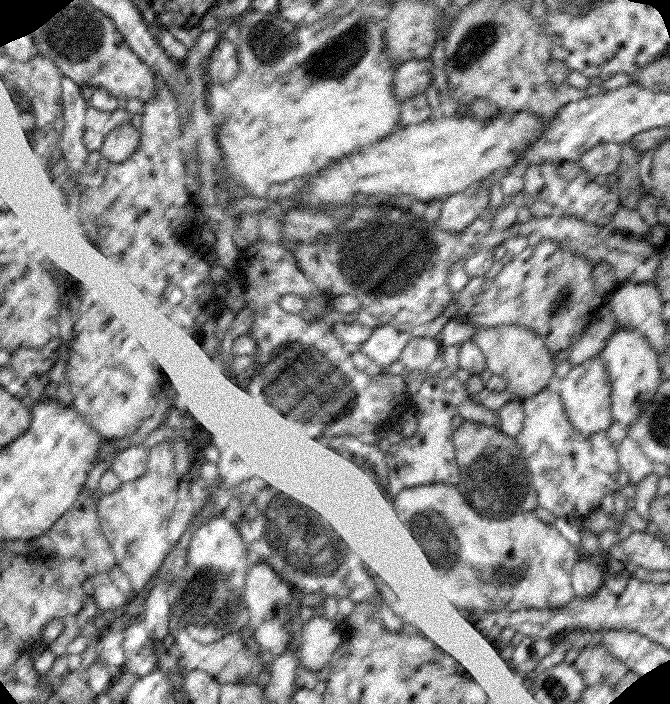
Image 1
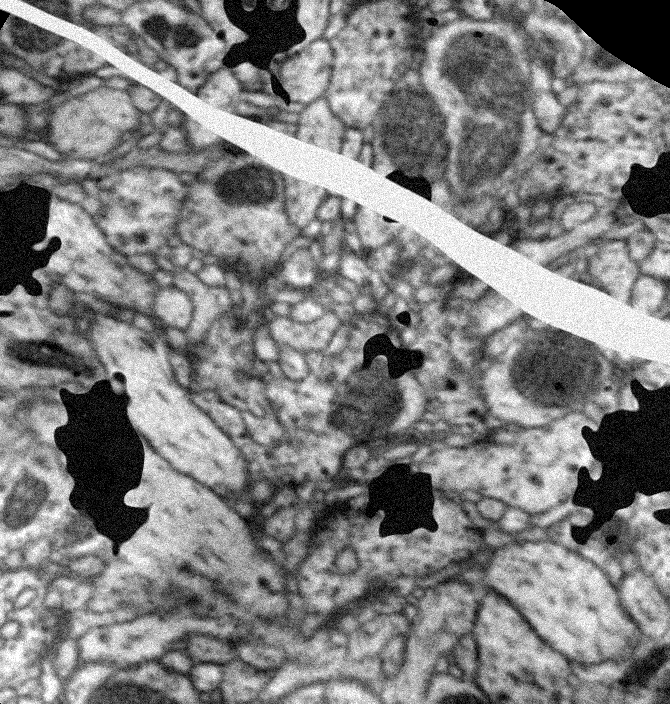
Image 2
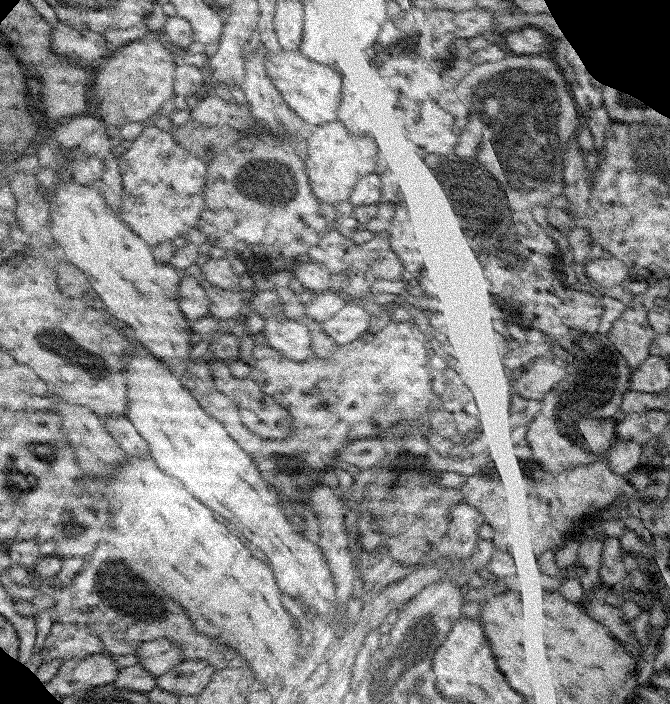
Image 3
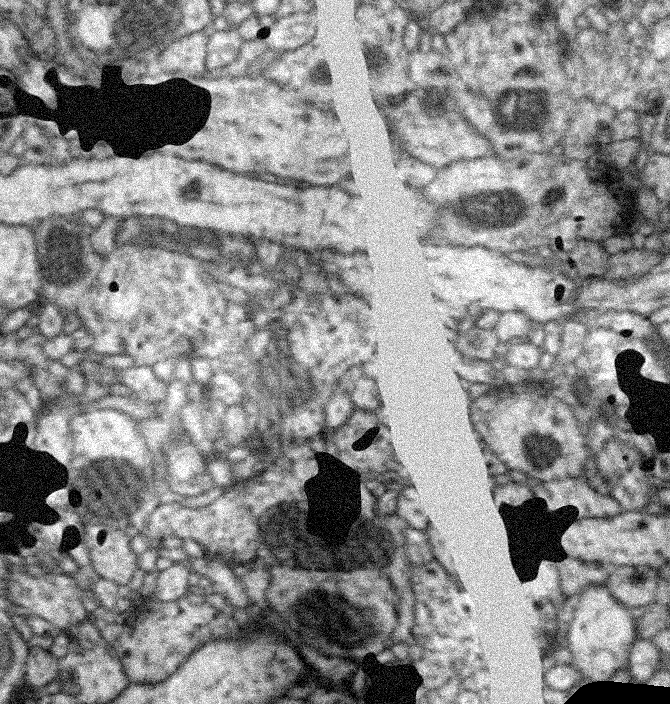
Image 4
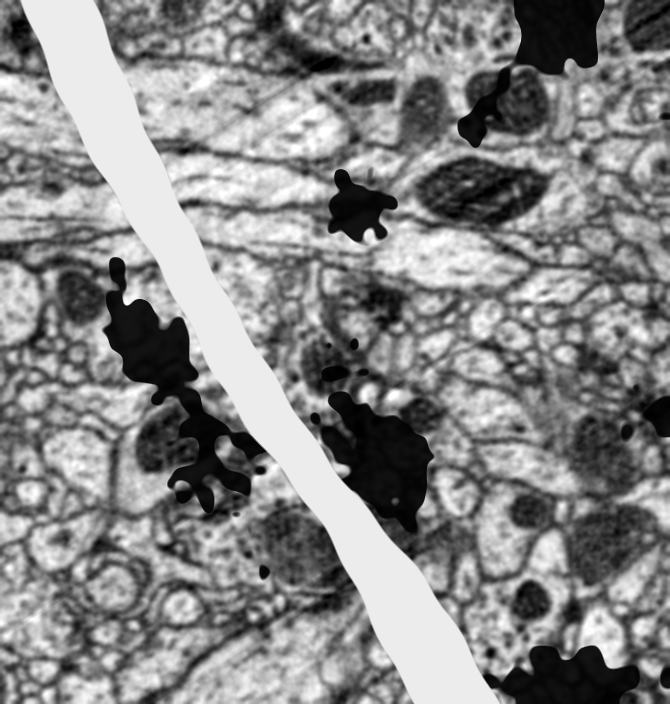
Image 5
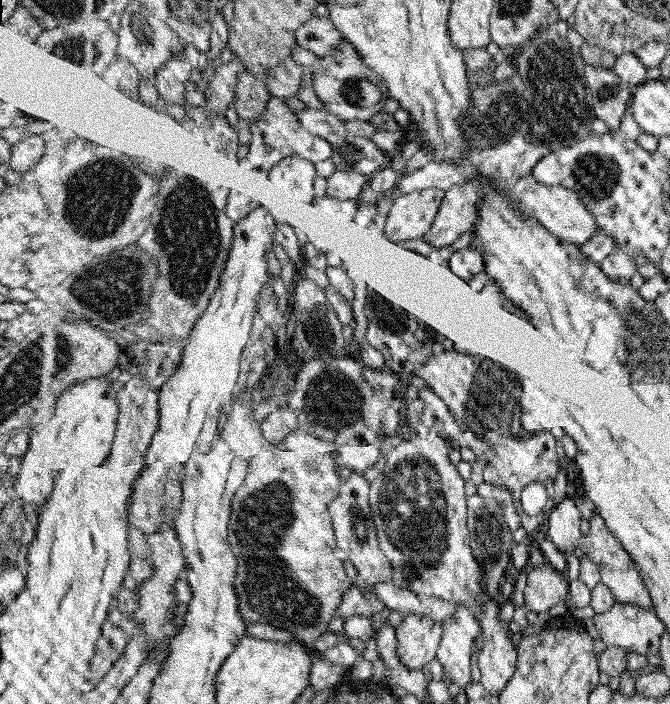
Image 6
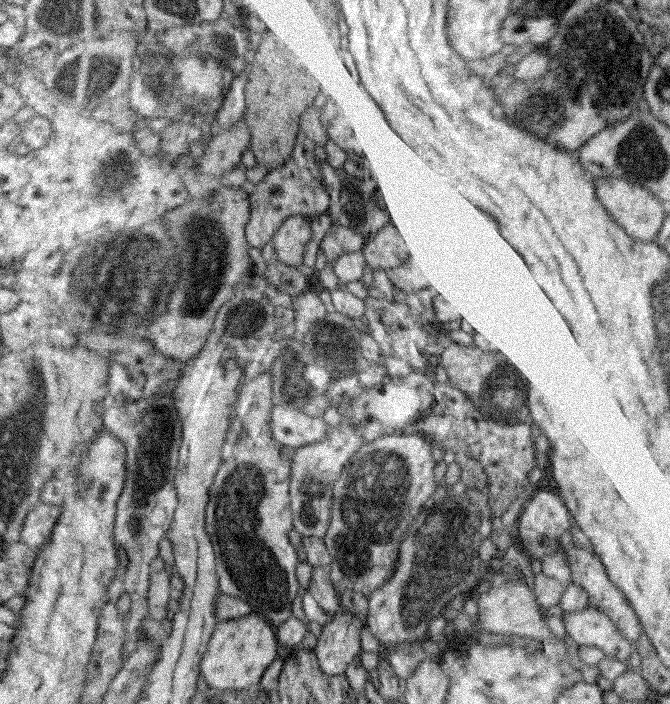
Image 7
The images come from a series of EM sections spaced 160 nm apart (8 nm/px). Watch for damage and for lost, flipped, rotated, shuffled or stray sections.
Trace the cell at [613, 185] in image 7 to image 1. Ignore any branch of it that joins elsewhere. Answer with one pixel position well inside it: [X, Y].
[528, 372]

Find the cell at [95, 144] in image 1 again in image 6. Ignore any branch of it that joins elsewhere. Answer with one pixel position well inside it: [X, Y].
[37, 475]

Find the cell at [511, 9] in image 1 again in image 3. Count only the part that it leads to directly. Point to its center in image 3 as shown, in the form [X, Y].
[80, 356]

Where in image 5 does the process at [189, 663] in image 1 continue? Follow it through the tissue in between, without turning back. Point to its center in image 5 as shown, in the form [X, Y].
[113, 589]

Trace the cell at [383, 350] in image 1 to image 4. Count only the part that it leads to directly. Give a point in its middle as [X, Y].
[339, 407]

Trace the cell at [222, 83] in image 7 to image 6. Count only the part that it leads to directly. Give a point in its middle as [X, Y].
[147, 44]

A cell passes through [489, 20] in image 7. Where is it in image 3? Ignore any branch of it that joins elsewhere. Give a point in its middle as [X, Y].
[136, 82]

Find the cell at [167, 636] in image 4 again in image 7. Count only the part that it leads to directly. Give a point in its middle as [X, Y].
[589, 572]

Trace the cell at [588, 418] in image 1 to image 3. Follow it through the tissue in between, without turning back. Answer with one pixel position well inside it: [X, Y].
[314, 90]

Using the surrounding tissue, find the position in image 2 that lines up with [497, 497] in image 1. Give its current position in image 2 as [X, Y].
[419, 117]

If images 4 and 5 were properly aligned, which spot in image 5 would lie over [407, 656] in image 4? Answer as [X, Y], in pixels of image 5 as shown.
[390, 690]

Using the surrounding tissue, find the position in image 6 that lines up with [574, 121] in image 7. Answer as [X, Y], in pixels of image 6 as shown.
[535, 135]

